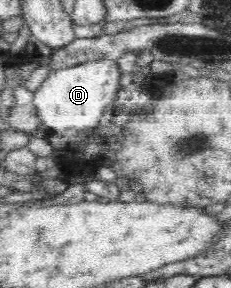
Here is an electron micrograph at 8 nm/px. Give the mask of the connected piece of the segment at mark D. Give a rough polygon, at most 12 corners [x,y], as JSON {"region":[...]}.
{"region":[[112,61],[54,70],[31,105],[54,151],[109,116]]}

